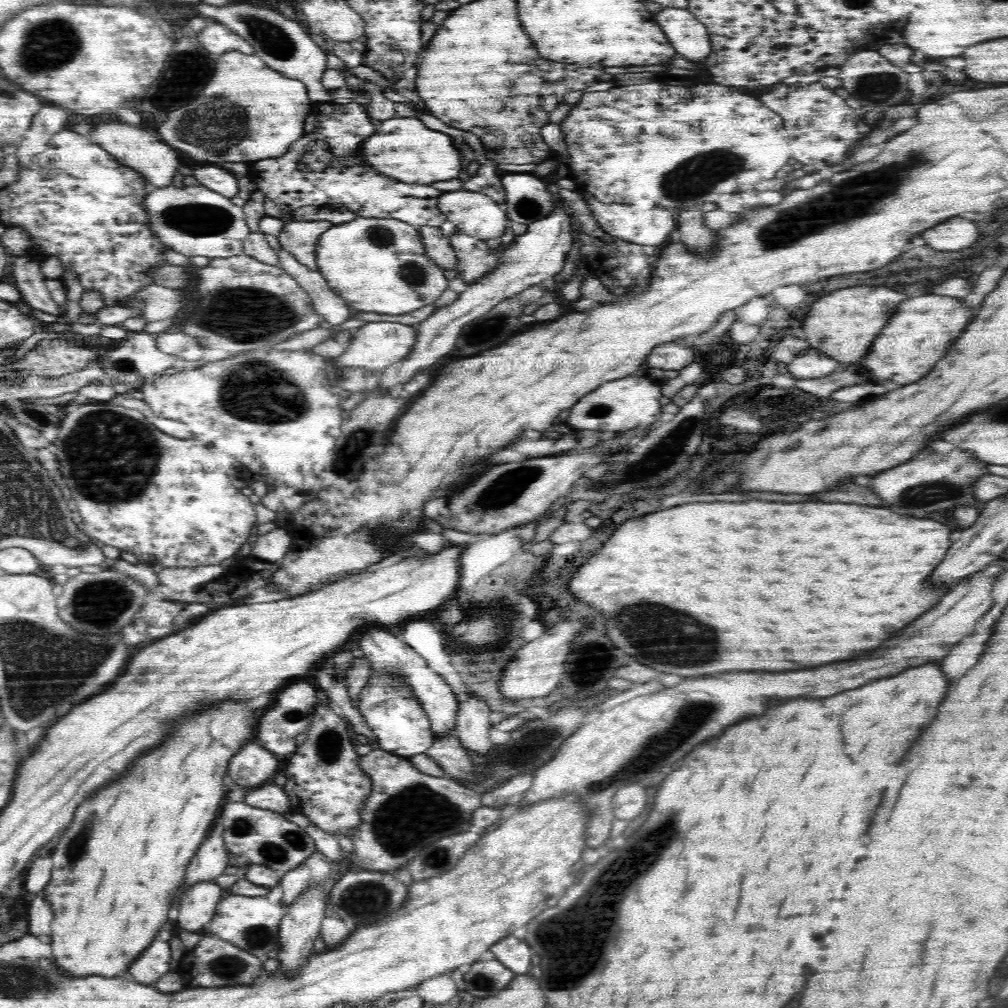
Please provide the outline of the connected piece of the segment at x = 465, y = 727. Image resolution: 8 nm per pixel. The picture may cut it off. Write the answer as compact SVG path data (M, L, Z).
M474 693L465 699L458 699L458 702L454 735L460 739L465 749L469 748L480 756L486 756L493 745L488 737L492 727L488 703Z

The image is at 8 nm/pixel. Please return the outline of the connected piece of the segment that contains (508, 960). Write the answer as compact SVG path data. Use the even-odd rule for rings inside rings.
M508 936L508 938L500 940L500 942L496 942L490 948L490 952L494 952L496 958L506 968L514 970L516 974L526 974L526 970L530 968L532 956L534 956L534 950L526 942L514 938L514 936Z

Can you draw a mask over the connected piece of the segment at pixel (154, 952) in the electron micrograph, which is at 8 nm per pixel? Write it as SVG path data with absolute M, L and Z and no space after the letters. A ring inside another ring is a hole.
M155 940L130 964L128 972L136 981L151 985L170 972L172 950L168 941Z

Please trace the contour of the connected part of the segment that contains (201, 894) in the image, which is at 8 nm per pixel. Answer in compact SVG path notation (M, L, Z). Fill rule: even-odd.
M216 881L197 882L188 887L186 892L181 896L179 902L179 915L172 925L177 931L185 930L188 932L198 932L203 934L207 924L215 915L216 907L222 898L222 887Z

